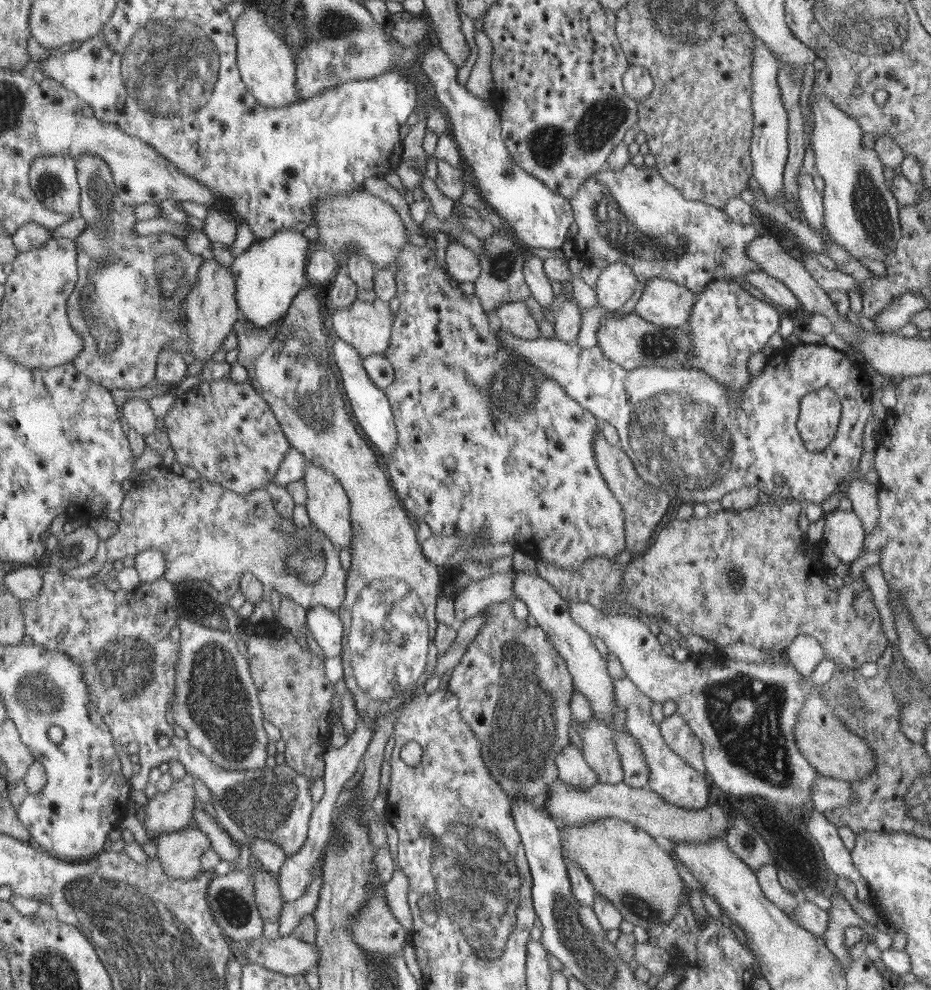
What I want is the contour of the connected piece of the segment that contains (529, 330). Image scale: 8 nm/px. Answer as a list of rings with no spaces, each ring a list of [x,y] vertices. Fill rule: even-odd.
[[[525,302],[504,304],[496,308],[494,313],[500,320],[502,333],[523,340],[534,340],[541,336],[537,321],[532,317]]]

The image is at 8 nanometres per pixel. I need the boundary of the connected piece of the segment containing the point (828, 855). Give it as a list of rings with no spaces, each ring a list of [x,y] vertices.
[[[811,806],[806,813],[801,814],[808,819],[807,830],[820,845],[824,860],[834,875],[844,877],[856,885],[857,898],[862,903],[872,899],[868,884],[858,873],[853,860],[851,850],[843,843],[839,832],[834,824],[826,822],[823,814]]]

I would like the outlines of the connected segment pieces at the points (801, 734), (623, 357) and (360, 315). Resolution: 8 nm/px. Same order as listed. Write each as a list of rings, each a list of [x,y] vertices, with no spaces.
[[[816,691],[805,700],[802,710],[799,711],[793,733],[795,734],[796,748],[808,760],[808,764],[818,770],[821,776],[854,783],[854,781],[868,777],[874,771],[872,748],[862,738],[858,738],[858,735],[854,734],[849,727],[844,726],[844,723],[827,705],[826,700],[821,698]]]
[[[630,313],[622,317],[622,319],[613,319],[613,317],[603,319],[600,328],[596,332],[596,336],[598,348],[601,348],[610,360],[619,363],[621,367],[629,371],[647,366],[684,368],[682,366],[683,361],[687,360],[687,352],[692,349],[687,324],[676,328],[660,328],[655,324],[647,322],[646,319],[640,318],[640,315],[635,313]]]
[[[378,298],[374,302],[356,300],[350,307],[332,312],[332,331],[336,333],[336,337],[354,347],[363,358],[386,353],[391,345],[391,334],[395,325],[395,316],[390,311],[388,303]]]

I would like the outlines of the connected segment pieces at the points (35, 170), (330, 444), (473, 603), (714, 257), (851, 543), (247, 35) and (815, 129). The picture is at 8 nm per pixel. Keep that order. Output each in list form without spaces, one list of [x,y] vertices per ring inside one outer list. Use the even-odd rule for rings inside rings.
[[[50,155],[32,161],[29,179],[32,190],[36,190],[35,193],[49,209],[70,216],[79,211],[82,188],[77,181],[76,159],[72,156]]]
[[[310,286],[292,302],[292,307],[278,322],[265,328],[252,326],[241,318],[236,322],[238,337],[237,360],[249,374],[248,382],[266,400],[270,410],[280,423],[288,442],[308,461],[332,471],[343,483],[351,505],[352,537],[351,566],[348,571],[347,600],[337,612],[344,622],[344,636],[350,634],[352,609],[357,595],[373,580],[394,578],[404,581],[425,605],[425,618],[430,631],[430,652],[426,670],[405,695],[396,702],[403,704],[421,691],[426,680],[433,676],[437,665],[437,648],[434,643],[436,618],[434,608],[440,590],[440,572],[420,550],[410,518],[400,506],[384,470],[376,464],[376,449],[362,434],[354,420],[348,418],[346,404],[342,402],[342,390],[330,368],[330,348],[324,330],[324,318],[320,310],[318,288]],[[272,388],[272,390],[270,390]]]
[[[494,574],[484,579],[469,582],[469,585],[455,598],[455,617],[458,624],[467,618],[484,611],[502,599],[512,596],[513,599],[513,574]]]
[[[629,162],[614,174],[600,171],[583,182],[579,192],[571,198],[571,205],[579,228],[574,240],[575,252],[584,257],[586,264],[594,267],[626,263],[639,280],[661,277],[687,287],[695,296],[702,293],[710,281],[762,272],[759,264],[752,261],[745,251],[747,244],[758,236],[754,225],[746,226],[744,230],[722,209],[698,199],[686,200],[682,192],[665,180],[656,168],[637,168]]]
[[[835,509],[824,515],[824,546],[830,549],[842,563],[852,563],[862,555],[865,530],[854,511]]]
[[[245,5],[244,12],[235,20],[235,37],[238,39],[238,68],[247,85],[247,89],[259,99],[264,106],[283,107],[300,101],[299,89],[294,74],[294,58],[288,46],[267,23],[262,6]]]
[[[818,94],[815,98],[815,103],[813,104],[813,127],[811,128],[811,148],[814,150],[814,160],[816,173],[818,173],[825,182],[825,189],[823,192],[823,203],[824,203],[824,214],[825,214],[825,225],[827,226],[827,231],[830,234],[830,240],[843,246],[851,255],[856,259],[861,259],[862,257],[869,258],[871,260],[878,260],[884,262],[886,258],[890,258],[896,243],[899,241],[901,235],[901,228],[899,223],[899,204],[897,203],[896,197],[893,192],[886,187],[886,177],[888,172],[884,168],[878,153],[872,148],[866,148],[862,145],[862,135],[863,130],[860,123],[847,112],[840,110],[830,99],[829,95]]]

